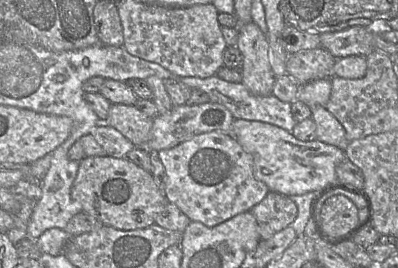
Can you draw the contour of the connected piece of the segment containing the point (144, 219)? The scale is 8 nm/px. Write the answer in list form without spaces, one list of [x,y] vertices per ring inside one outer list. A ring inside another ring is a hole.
[[[111,156],[82,159],[72,185],[71,196],[82,205],[84,212],[94,216],[102,224],[120,230],[137,230],[151,226],[168,204],[152,173],[128,158],[118,159]]]

